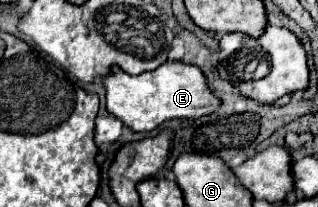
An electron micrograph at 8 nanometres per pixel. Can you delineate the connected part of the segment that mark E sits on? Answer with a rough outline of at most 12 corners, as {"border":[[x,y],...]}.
{"border":[[186,62],[130,76],[114,66],[108,112],[134,132],[222,106]]}

